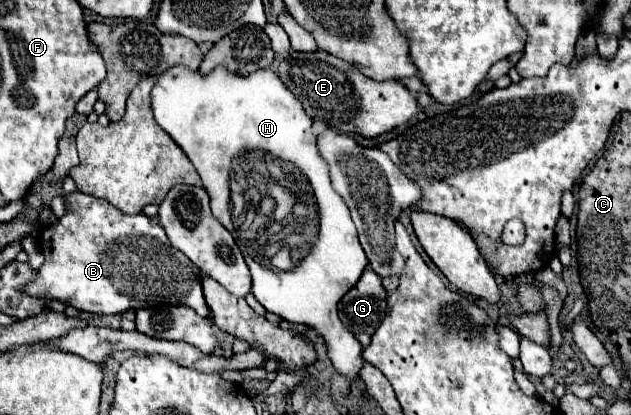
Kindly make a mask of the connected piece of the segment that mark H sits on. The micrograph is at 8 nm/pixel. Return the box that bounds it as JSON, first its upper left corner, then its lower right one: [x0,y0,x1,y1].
[152,67,368,381]

